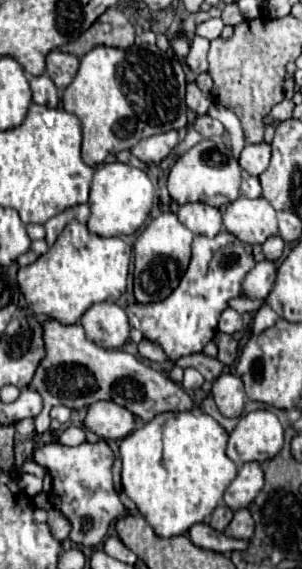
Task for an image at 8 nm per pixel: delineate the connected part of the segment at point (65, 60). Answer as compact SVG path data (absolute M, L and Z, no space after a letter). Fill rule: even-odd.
M51 51L47 55L47 75L55 83L59 91L63 91L75 77L79 69L79 59L71 53L61 53L61 51Z

